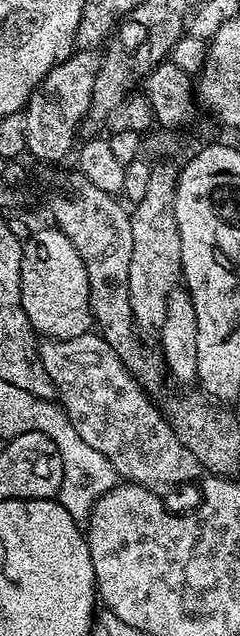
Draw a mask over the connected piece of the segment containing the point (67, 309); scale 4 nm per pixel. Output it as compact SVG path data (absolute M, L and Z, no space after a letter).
M56 226L34 230L22 246L22 265L20 266L20 290L24 302L24 314L32 322L35 333L48 340L67 340L87 335L92 328L90 315L90 287L88 274L76 246Z

